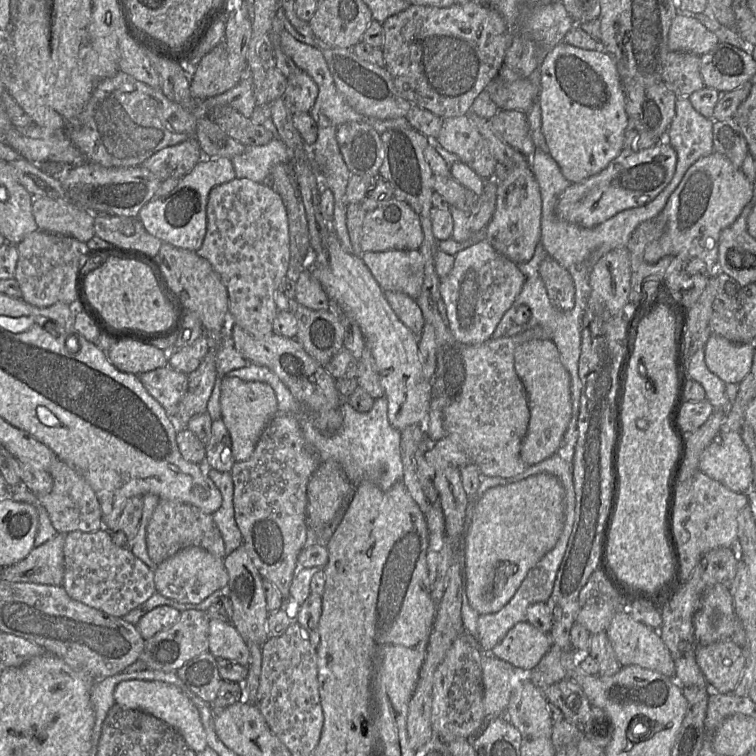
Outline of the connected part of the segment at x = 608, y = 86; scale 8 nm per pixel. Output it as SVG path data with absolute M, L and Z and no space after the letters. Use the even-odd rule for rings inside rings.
M565 41L554 46L544 58L540 66L540 93L541 128L548 151L558 164L564 177L571 183L579 183L605 169L610 162L618 157L624 148L624 133L628 125L629 117L625 109L625 93L617 67L612 57L602 49L586 50L567 44Z

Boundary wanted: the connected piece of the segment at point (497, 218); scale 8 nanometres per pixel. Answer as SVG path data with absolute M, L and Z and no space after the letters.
M498 163L493 180L498 181L495 211L485 227L485 238L501 255L519 264L528 262L541 242L542 198L530 166L507 170Z

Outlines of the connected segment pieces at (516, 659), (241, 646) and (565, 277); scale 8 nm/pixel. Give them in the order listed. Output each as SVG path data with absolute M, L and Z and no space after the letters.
M523 621L514 625L490 654L516 669L531 671L553 646L549 632L542 632Z
M210 619L209 650L215 658L224 658L248 667L250 651L234 625Z
M548 255L539 266L539 274L551 303L561 311L571 310L576 292L571 274Z

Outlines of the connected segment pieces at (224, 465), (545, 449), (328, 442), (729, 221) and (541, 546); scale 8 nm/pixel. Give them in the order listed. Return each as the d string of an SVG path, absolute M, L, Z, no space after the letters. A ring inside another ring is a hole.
M212 421L211 437L206 444L205 466L219 472L231 472L234 465L232 455L231 438L222 421Z
M531 340L520 345L514 353L514 367L525 387L530 410L528 430L520 451L522 460L530 466L551 457L562 445L572 416L571 378L561 362L558 348L551 340Z
M249 363L245 368L236 369L226 374L226 378L231 377L243 381L264 382L270 385L276 395L277 412L289 413L296 417L306 441L318 453L321 462L326 460L338 462L345 471L353 490L362 480L373 482L383 490L388 490L396 482L402 481L401 431L394 428L388 420L387 398L384 395L375 399L372 408L364 413L354 410L345 399L342 399L342 426L334 434L325 434L314 426L313 416L308 409L293 397L277 375L266 366Z
M712 152L698 159L685 173L682 181L670 196L662 210L667 226L661 238L646 248L644 259L655 263L665 256L678 257L688 247L705 241L708 254L693 254L699 261L714 263L718 272L718 246L722 230L731 226L740 216L743 208L752 199L753 183L747 179L741 168L735 167L723 155Z
M541 473L534 476L529 476L510 484L498 485L489 488L481 497L470 499L466 508L465 524L461 539L461 549L464 558L467 597L470 606L479 615L495 613L504 607L514 596L529 570L534 567L536 563L555 546L564 526L564 498L565 490L558 479L551 474Z

